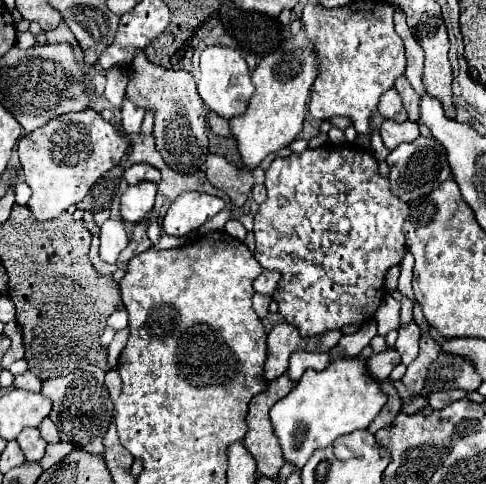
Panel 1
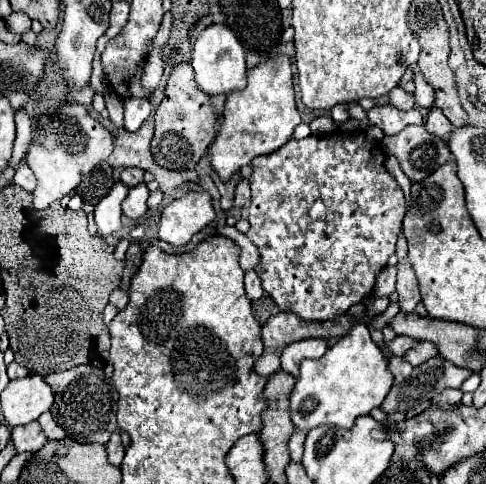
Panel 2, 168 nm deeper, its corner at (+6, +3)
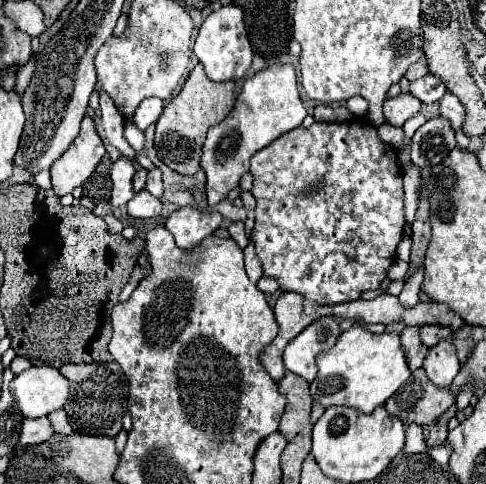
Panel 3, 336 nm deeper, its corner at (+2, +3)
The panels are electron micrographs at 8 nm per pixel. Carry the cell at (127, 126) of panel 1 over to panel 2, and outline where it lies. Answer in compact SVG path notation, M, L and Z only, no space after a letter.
M126 99L124 101L124 127L126 131L138 131L140 125L152 115L150 99Z

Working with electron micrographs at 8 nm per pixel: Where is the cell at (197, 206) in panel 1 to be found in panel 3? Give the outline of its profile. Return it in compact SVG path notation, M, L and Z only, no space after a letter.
M180 207L166 219L166 229L174 235L176 245L180 249L192 249L204 237L212 235L214 229L220 225L220 215L200 211L194 207Z

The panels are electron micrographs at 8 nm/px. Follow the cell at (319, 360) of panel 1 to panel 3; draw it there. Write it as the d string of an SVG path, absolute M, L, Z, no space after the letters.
M322 317L322 319L314 321L298 337L294 337L292 343L286 345L286 349L284 349L286 369L304 377L306 381L314 381L314 377L316 377L314 357L322 351L328 351L336 343L340 333L342 331L340 331L336 319L332 319L332 317Z

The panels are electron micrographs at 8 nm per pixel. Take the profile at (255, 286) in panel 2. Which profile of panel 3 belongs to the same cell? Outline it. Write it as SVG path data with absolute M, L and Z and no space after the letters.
M252 243L244 249L244 265L246 265L246 273L248 273L250 281L258 283L258 279L262 277L262 267L260 267L260 261L256 259L256 251L254 251Z

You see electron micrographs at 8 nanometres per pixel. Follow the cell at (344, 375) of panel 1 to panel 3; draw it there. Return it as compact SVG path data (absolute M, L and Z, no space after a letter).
M354 325L348 331L344 331L330 351L324 351L316 357L316 365L318 375L310 383L312 401L324 407L352 407L366 415L372 413L376 407L384 405L386 399L392 397L400 389L400 385L410 377L410 369L400 347L400 335L376 335L360 325Z

